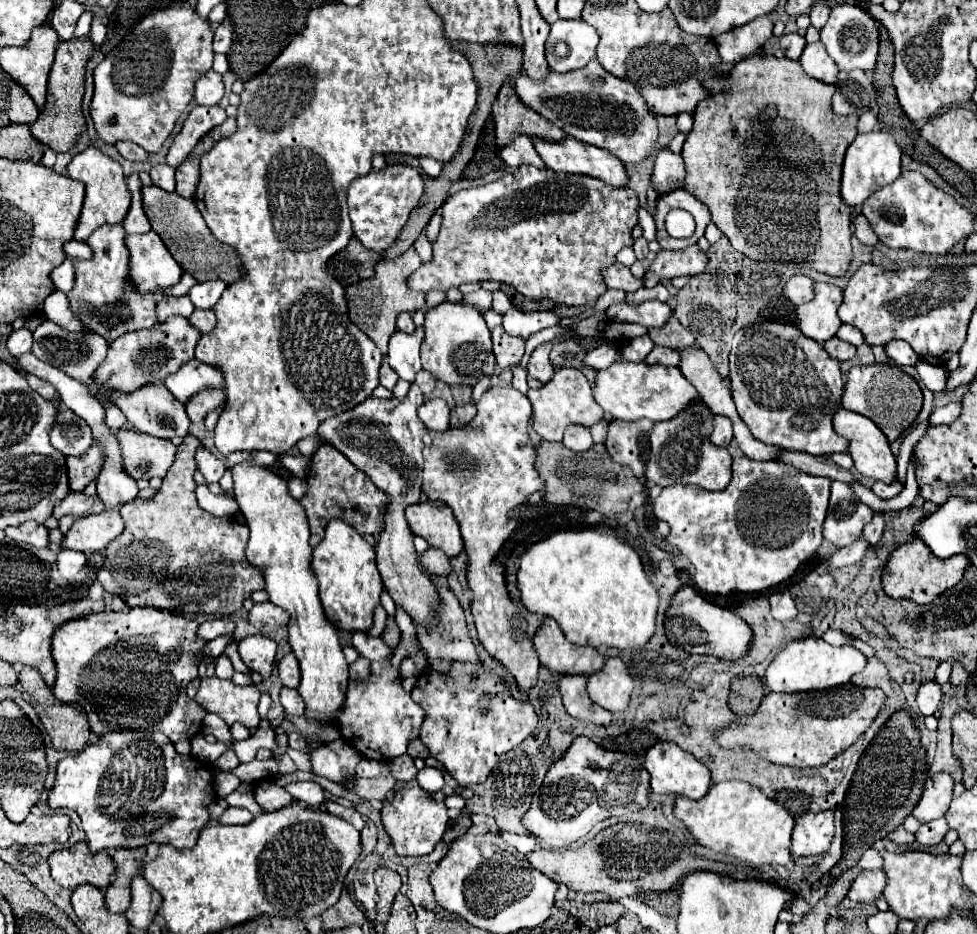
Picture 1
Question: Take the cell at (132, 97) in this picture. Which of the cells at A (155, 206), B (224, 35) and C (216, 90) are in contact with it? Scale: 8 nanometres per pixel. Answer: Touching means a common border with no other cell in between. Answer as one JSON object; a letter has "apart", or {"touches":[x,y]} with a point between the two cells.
{"A":"apart","B":{"touches":[211,43]},"C":{"touches":[196,81]}}

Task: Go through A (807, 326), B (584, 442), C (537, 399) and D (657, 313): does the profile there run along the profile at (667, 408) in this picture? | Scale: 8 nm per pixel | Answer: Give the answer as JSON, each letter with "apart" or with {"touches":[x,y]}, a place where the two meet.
{"A":"apart","B":"apart","C":{"touches":[595,400]},"D":"apart"}

